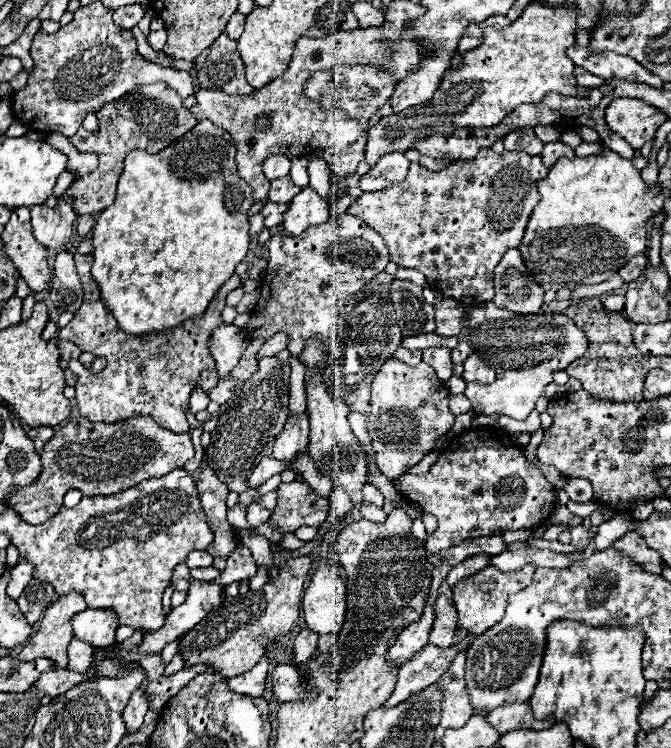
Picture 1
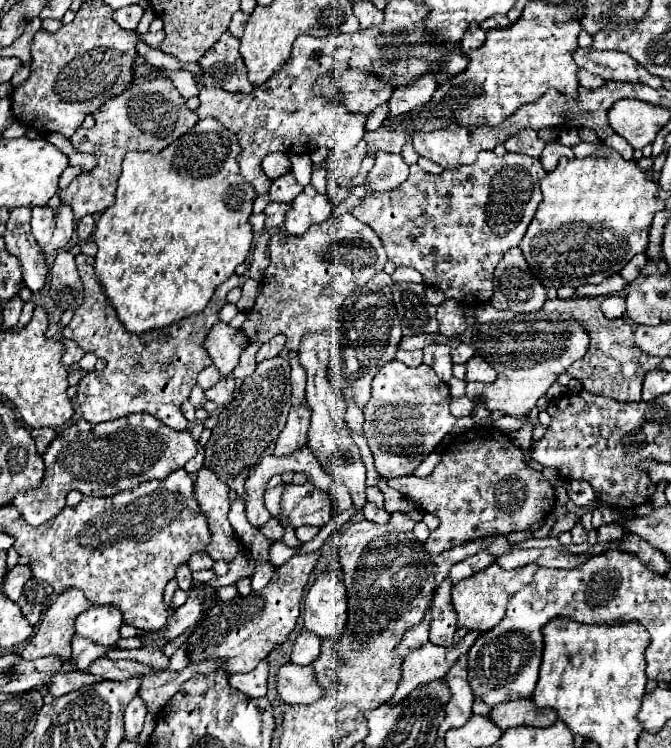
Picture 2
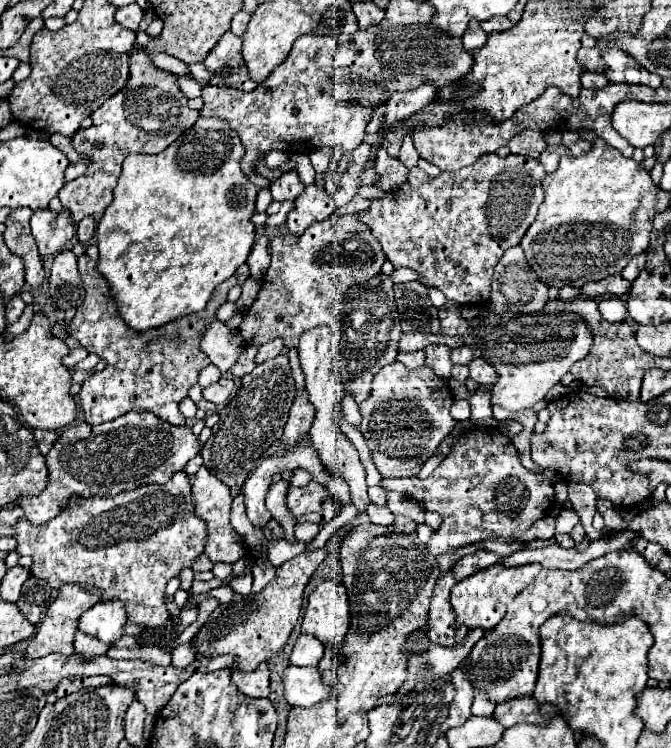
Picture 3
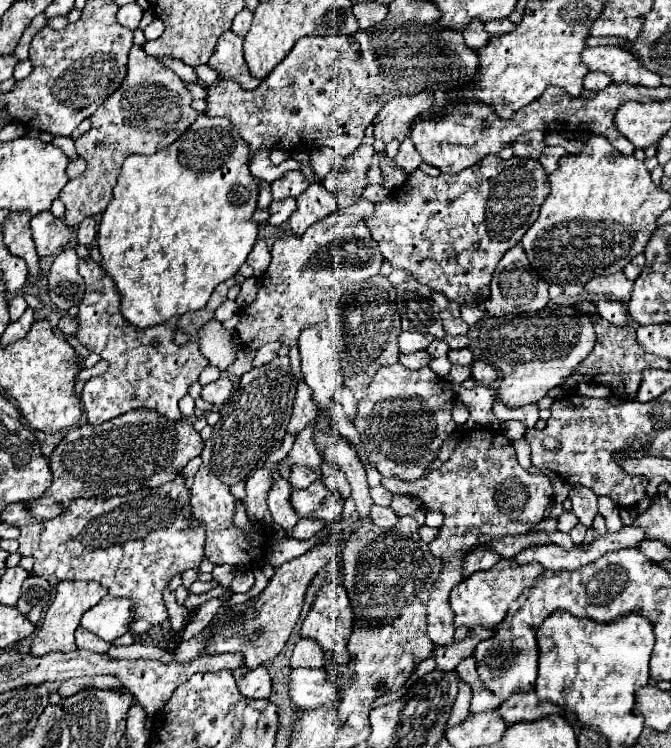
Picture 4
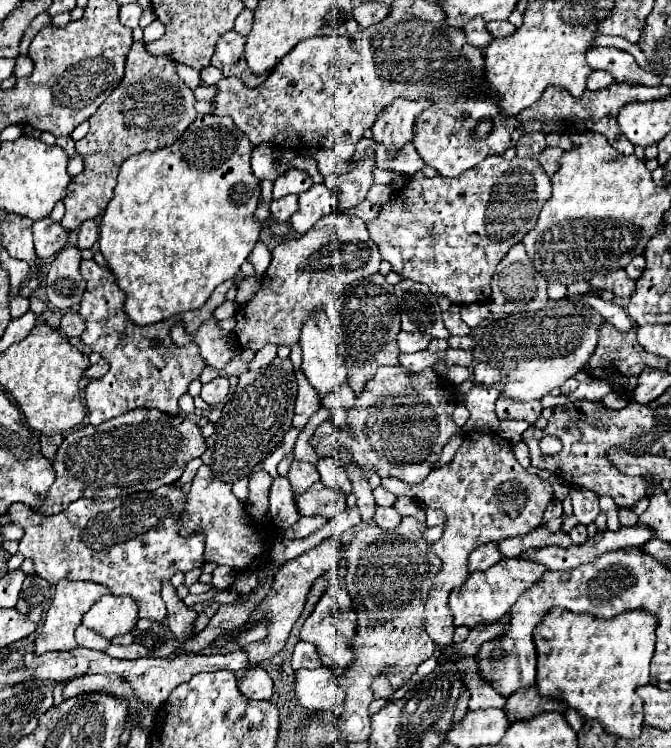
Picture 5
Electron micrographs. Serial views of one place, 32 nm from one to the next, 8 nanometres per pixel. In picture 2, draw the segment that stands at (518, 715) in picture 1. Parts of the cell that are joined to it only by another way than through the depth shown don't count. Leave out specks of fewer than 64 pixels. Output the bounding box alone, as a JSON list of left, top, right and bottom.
[488,700,556,732]

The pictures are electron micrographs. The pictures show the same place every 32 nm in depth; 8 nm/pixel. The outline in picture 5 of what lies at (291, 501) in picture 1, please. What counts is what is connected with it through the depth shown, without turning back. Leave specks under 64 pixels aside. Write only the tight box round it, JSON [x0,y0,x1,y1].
[294,482,346,520]

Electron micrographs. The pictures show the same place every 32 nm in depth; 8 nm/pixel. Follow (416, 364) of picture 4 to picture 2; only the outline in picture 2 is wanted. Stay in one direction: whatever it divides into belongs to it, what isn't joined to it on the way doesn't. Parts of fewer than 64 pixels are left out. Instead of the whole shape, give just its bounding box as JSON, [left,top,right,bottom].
[396,350,422,366]

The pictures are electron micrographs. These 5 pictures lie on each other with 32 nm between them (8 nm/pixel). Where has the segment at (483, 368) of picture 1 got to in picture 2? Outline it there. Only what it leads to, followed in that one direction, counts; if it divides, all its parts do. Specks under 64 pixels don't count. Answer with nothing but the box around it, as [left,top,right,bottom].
[466,356,496,384]

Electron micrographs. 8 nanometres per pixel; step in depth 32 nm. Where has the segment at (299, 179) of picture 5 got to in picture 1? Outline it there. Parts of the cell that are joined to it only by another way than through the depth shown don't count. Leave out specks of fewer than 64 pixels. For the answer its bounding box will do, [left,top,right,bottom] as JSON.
[268,176,300,204]

